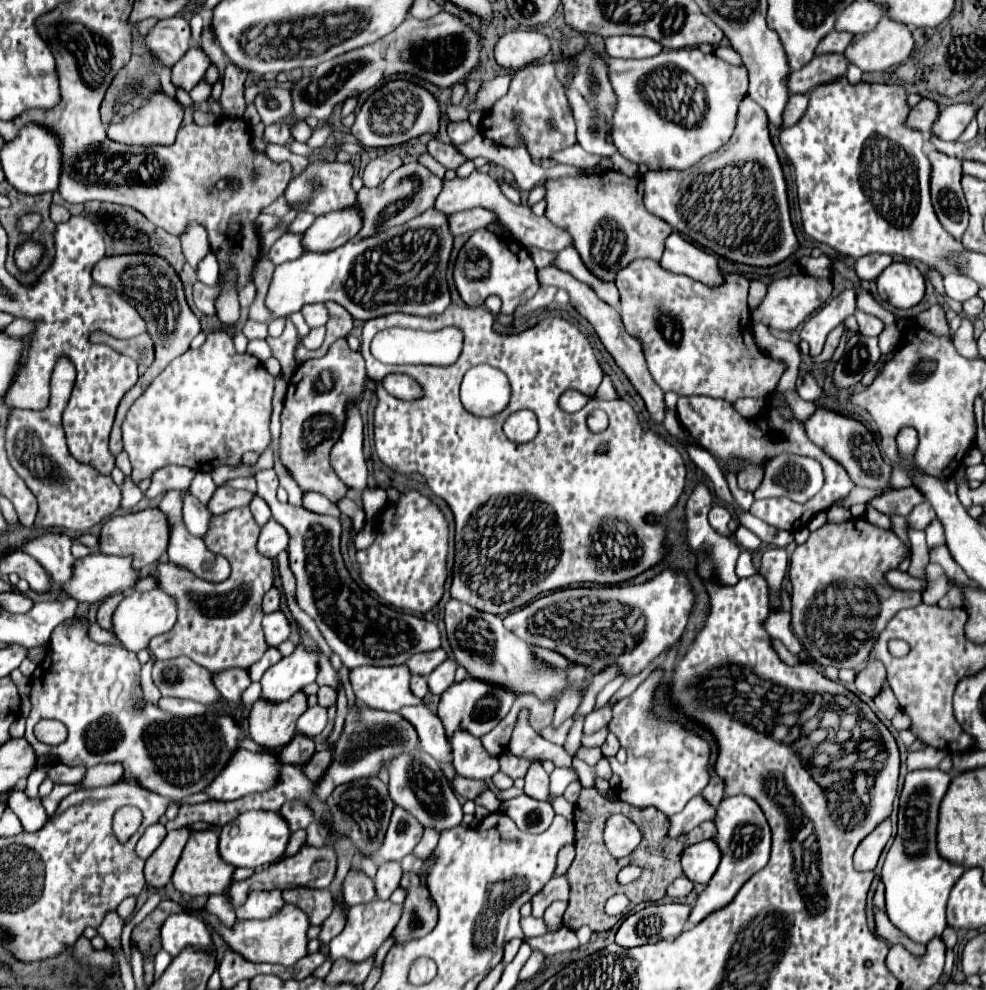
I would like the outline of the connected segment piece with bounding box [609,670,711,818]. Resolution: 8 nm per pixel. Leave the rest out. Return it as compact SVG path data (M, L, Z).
M655 670L631 694L631 698L625 698L615 706L609 730L627 750L627 762L617 770L621 778L617 798L641 810L647 806L659 808L667 818L671 818L707 786L711 744L705 736L699 736L677 722L663 722L653 716L653 692L661 676L663 670Z

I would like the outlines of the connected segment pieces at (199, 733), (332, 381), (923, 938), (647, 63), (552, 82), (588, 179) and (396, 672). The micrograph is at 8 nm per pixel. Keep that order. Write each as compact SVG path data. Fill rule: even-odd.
M73 618L55 628L49 642L45 664L41 662L31 676L31 712L27 716L25 740L33 746L37 756L53 756L65 766L97 766L97 764L121 764L123 776L139 782L145 790L151 790L169 798L187 798L195 792L203 792L215 776L227 766L233 752L239 750L239 742L245 738L245 730L231 714L199 714L191 718L175 718L163 712L157 704L145 704L135 700L139 696L139 672L141 664L135 654L123 650L117 644L97 644L87 636L87 622ZM43 718L61 720L69 736L61 746L41 744L34 734L34 726Z
M343 338L331 344L323 358L299 364L291 376L285 406L281 412L279 460L303 492L319 492L329 500L339 500L345 496L347 486L331 470L329 452L343 432L345 408L349 402L359 402L366 378L362 355L359 351L351 350Z
M939 768L935 770L913 770L907 774L905 778L905 786L901 792L901 802L899 802L899 832L895 836L893 846L887 852L885 864L883 864L883 872L881 872L881 880L885 884L885 910L889 920L901 930L905 932L911 940L927 944L931 938L941 936L941 932L945 930L945 906L947 906L947 898L949 892L953 888L953 884L961 878L961 874L965 872L963 866L955 866L947 860L943 860L937 852L937 816L939 816L939 804L949 788L951 776L947 772L941 772Z
M683 48L683 50L663 50L663 52L661 52L661 54L657 54L657 56L653 56L653 58L645 58L645 60L617 60L617 58L607 58L607 64L609 64L609 78L611 78L611 84L613 84L613 90L615 90L615 94L617 94L617 98L619 98L619 104L617 104L617 110L615 110L615 116L613 116L613 132L611 132L611 138L613 138L613 144L615 144L615 146L617 146L617 148L619 148L619 152L621 152L621 154L623 154L623 156L625 156L625 158L627 158L627 160L631 160L631 162L635 162L635 164L645 164L645 166L647 166L647 168L649 168L649 170L669 170L669 168L673 168L673 170L687 170L687 168L691 168L691 166L693 166L693 164L697 164L697 162L699 162L699 160L701 160L701 158L703 158L703 156L707 156L707 154L713 154L713 152L717 152L717 150L719 150L719 148L721 148L721 146L723 146L723 144L725 144L725 142L727 142L727 140L729 140L729 138L731 138L731 134L733 134L733 130L735 130L735 118L737 118L737 112L739 112L739 102L741 102L741 100L743 100L743 98L745 98L745 94L747 94L747 86L749 86L749 82L747 82L747 68L745 68L745 66L731 66L731 64L727 64L727 62L723 62L723 60L721 60L721 58L715 58L715 54L703 54L703 52L701 52L701 50L699 50L699 48ZM683 72L685 72L685 74L691 74L691 76L693 76L693 80L695 80L695 82L697 82L697 86L699 86L699 88L703 88L703 92L705 92L705 106L707 106L707 110L705 110L705 114L703 114L703 122L701 122L701 124L699 124L699 126L691 126L691 128L687 128L687 126L683 126L683 120L681 120L681 118L679 118L679 110L677 110L677 112L675 112L675 110L665 110L665 102L663 102L663 100L661 100L661 98L665 98L665 92L667 92L667 90L665 90L665 88L663 88L663 86L661 86L661 84L653 84L653 82L657 82L657 80L659 80L659 78L663 78L663 76L679 76L679 74L683 74ZM649 78L651 78L651 92L643 92L643 84L645 84L645 82L647 82L647 80L649 80Z
M543 62L529 64L513 72L509 92L499 98L499 102L495 102L495 106L483 116L481 132L485 138L503 146L523 144L529 150L533 162L541 162L553 152L573 146L577 142L575 122L563 86L555 78L555 68L549 62Z
M617 170L595 174L577 174L557 180L545 180L545 216L573 236L575 248L585 266L603 280L615 280L615 274L635 258L659 260L667 236L673 228L643 206L643 178L629 178Z
M359 666L349 672L349 682L363 706L399 712L403 706L423 706L423 700L409 690L409 676L407 666Z

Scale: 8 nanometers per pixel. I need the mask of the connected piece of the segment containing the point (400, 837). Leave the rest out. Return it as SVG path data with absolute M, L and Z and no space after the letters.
M395 806L385 840L373 856L385 862L399 862L401 858L413 852L421 836L423 836L423 826L419 826L419 822L415 822L415 818L407 814L407 810Z

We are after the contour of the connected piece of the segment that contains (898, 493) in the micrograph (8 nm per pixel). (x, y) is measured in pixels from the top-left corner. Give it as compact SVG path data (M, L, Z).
M911 486L911 488L903 488L903 490L891 490L891 492L883 494L883 498L879 496L875 500L871 500L869 504L887 516L893 516L893 514L907 516L913 510L913 506L917 506L923 500L925 500L923 494Z

